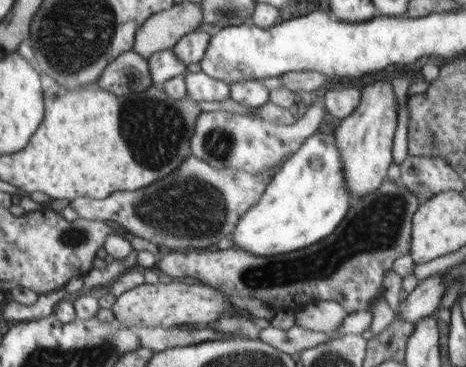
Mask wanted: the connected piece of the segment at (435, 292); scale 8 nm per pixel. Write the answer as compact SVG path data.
M438 272L418 283L410 295L402 298L399 315L414 325L423 317L435 315L445 292L444 272Z

